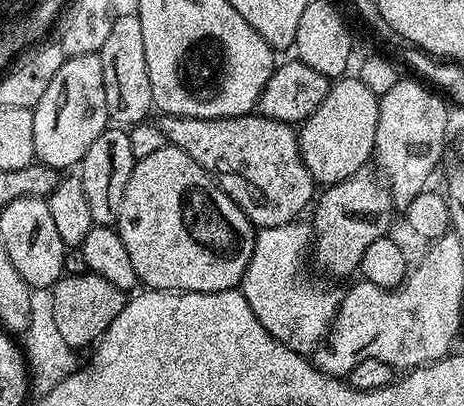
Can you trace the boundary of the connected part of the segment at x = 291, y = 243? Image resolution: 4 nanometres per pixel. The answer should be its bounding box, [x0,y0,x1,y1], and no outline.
[239,221,341,353]

